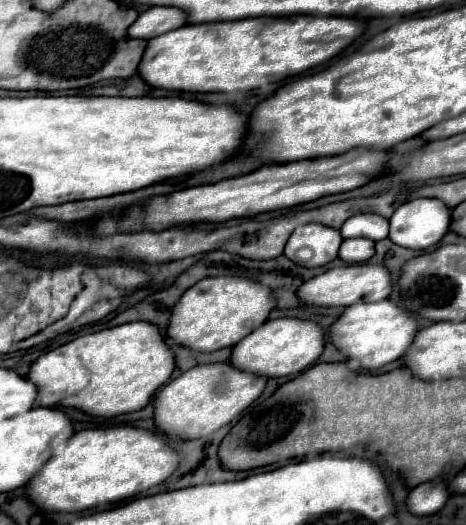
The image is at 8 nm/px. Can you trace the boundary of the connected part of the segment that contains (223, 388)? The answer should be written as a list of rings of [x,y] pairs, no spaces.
[[[227,362],[221,364],[199,364],[179,378],[171,380],[161,388],[155,396],[155,426],[167,434],[169,438],[179,440],[197,440],[205,438],[221,426],[235,420],[247,406],[251,406],[263,392],[267,378],[245,374],[241,370],[231,368]]]

